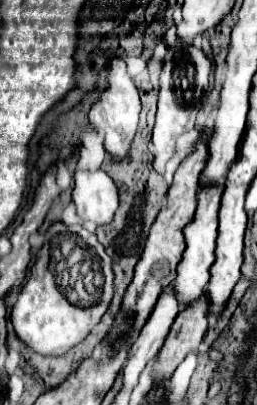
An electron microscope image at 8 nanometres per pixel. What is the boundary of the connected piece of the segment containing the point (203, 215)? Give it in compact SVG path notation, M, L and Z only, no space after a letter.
M217 182L205 190L199 192L197 196L197 212L195 218L191 220L189 226L185 226L185 252L181 262L177 264L177 276L171 284L175 298L181 308L187 308L191 302L199 300L201 294L205 292L205 286L209 282L209 266L215 262L215 238L217 238L217 212L219 212L219 200L223 194L223 184Z

